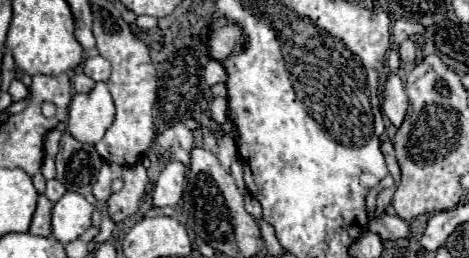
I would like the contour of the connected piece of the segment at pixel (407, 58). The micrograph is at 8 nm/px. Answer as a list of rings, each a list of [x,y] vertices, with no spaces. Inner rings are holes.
[[[413,40],[401,42],[399,54],[401,54],[401,62],[403,62],[405,66],[413,66],[413,64],[415,64],[415,44],[413,44]]]

